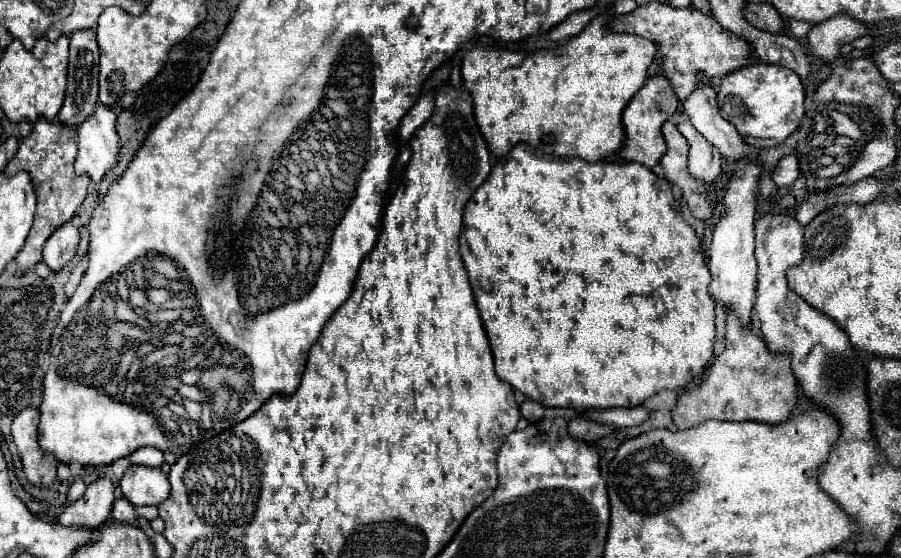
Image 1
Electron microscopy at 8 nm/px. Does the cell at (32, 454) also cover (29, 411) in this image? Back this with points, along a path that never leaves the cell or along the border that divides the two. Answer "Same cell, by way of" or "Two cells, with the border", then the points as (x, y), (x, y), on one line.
Same cell, by way of (25, 433)

